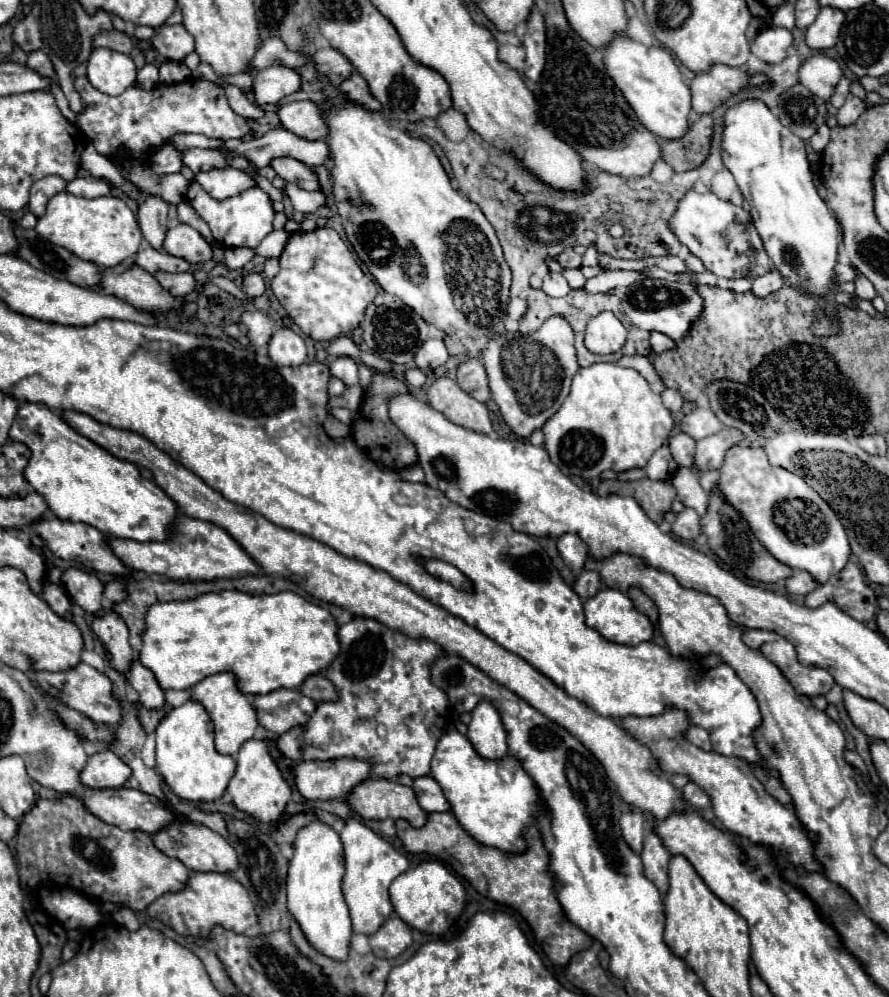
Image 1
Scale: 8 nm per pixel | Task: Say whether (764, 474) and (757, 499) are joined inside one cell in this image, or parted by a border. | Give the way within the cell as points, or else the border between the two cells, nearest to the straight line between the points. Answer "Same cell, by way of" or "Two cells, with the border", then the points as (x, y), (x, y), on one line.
Same cell, by way of (768, 488)

